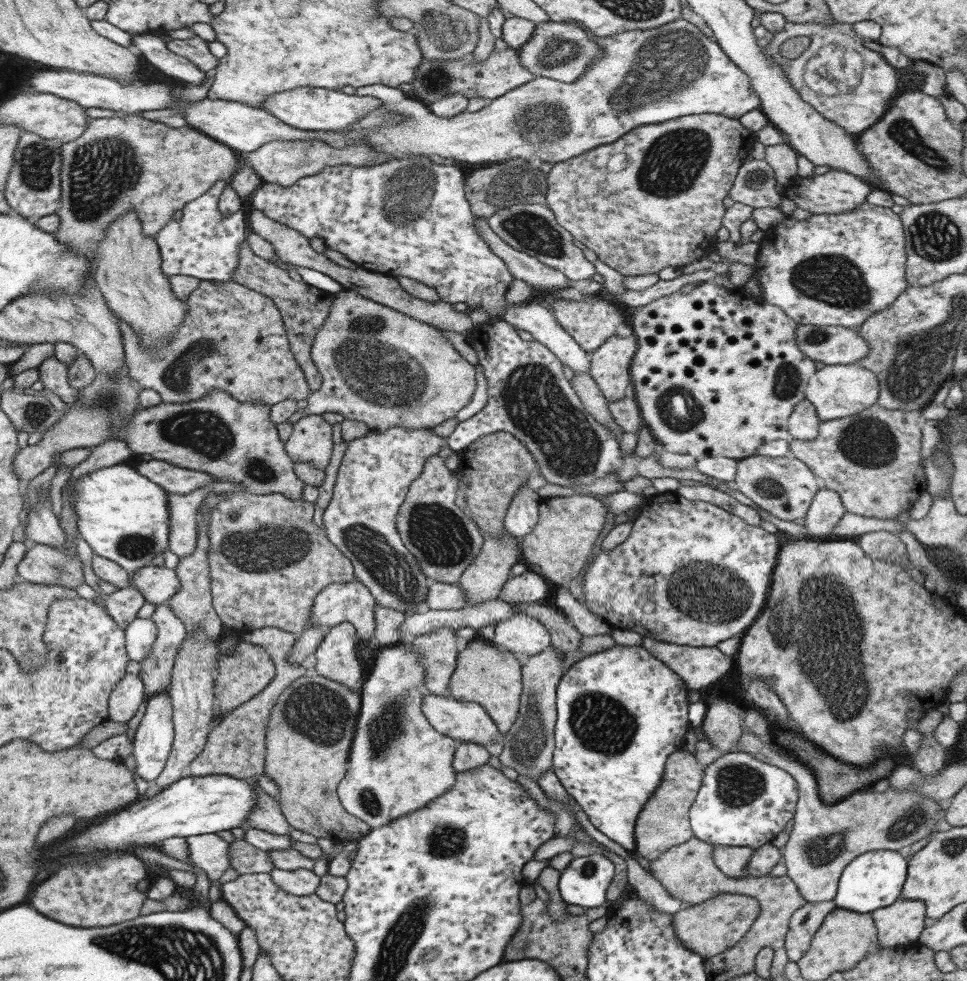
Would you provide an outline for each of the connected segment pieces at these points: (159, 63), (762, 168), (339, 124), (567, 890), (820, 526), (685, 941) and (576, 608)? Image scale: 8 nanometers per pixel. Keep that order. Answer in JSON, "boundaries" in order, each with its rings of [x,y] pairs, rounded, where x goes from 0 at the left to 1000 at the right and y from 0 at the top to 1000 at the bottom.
{"boundaries":[[[[146,33],[143,36],[137,36],[134,49],[146,56],[156,67],[160,67],[177,80],[183,80],[191,85],[198,85],[202,88],[210,86],[214,74],[206,71],[200,63],[195,63],[188,57],[179,55],[165,38],[153,33]]],[[[790,163],[767,164],[763,171],[756,192],[753,194],[753,200],[758,206],[772,208],[777,212],[806,212],[808,206],[807,199],[800,193],[802,183],[798,179],[797,170]]],[[[308,89],[284,95],[269,106],[270,111],[303,130],[316,134],[350,135],[373,122],[381,114],[391,110],[391,108],[395,108],[394,102],[384,98],[361,98],[361,96],[354,96],[351,92],[323,89]]],[[[620,871],[592,875],[579,888],[577,910],[585,922],[605,927],[626,922],[626,907],[634,895],[634,880]]],[[[847,497],[828,530],[832,537],[832,548],[847,550],[860,548],[861,535],[874,522],[866,502],[855,498]]],[[[744,910],[726,920],[702,927],[694,934],[694,944],[698,949],[698,956],[706,962],[706,966],[715,968],[721,975],[733,977],[758,965],[775,948],[784,933],[785,923],[778,913]]],[[[576,596],[573,616],[578,624],[583,626],[588,636],[601,647],[631,646],[633,642],[625,631],[609,624],[603,615],[593,609],[584,596]]]]}

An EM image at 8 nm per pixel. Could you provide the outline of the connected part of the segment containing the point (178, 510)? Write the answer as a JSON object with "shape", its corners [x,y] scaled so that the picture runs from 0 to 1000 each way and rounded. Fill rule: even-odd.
{"shape":[[[224,490],[204,499],[183,505],[173,503],[174,522],[174,560],[181,567],[196,566],[203,556],[203,531],[208,514],[214,504],[233,504],[252,501],[245,491]]]}

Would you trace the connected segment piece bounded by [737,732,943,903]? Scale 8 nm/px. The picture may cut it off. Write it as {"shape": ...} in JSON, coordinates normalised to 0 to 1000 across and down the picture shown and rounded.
{"shape":[[[768,746],[764,750],[762,758],[766,759],[766,766],[781,774],[809,783],[824,798],[825,812],[819,832],[820,842],[815,850],[814,858],[810,861],[810,881],[812,881],[813,892],[822,900],[827,913],[835,920],[850,920],[860,917],[865,912],[870,888],[885,873],[899,867],[928,867],[934,862],[940,862],[967,848],[968,836],[975,834],[974,824],[965,814],[956,812],[952,808],[947,808],[948,805],[943,806],[942,804],[927,806],[923,802],[918,802],[913,807],[888,805],[865,819],[853,820],[846,812],[841,791],[837,791],[837,785],[830,779],[812,773],[798,762],[797,757],[787,756],[785,751],[778,747]]]}

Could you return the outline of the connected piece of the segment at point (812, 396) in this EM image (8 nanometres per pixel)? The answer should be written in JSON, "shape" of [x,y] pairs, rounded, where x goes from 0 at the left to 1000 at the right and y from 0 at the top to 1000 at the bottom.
{"shape":[[[885,370],[852,372],[836,386],[831,406],[842,416],[848,429],[869,427],[891,419],[906,410],[908,389],[905,382]]]}

